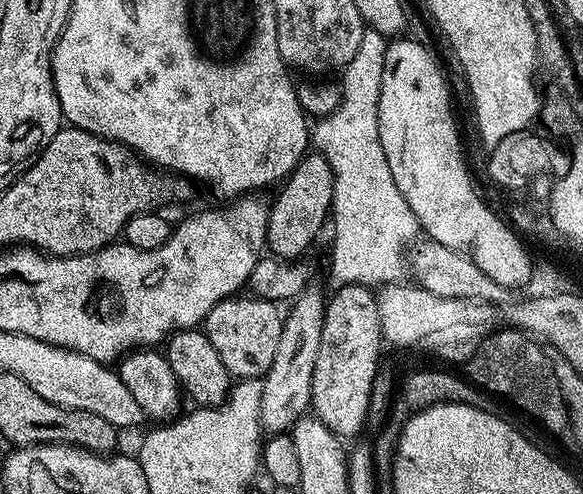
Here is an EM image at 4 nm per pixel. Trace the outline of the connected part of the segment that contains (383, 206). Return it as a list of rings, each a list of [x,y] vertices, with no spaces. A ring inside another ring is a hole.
[[[372,29],[366,30],[363,41],[359,41],[359,50],[356,51],[355,57],[351,57],[351,61],[344,67],[343,74],[340,76],[342,79],[339,79],[339,86],[341,88],[341,100],[339,101],[339,105],[327,116],[328,122],[337,123],[340,119],[346,119],[349,124],[337,123],[334,127],[314,126],[311,131],[312,146],[316,148],[320,154],[324,155],[327,165],[331,165],[331,173],[333,174],[333,206],[331,208],[333,252],[329,255],[329,275],[333,279],[341,279],[337,281],[356,281],[362,285],[374,285],[373,283],[377,283],[376,285],[384,285],[386,283],[402,282],[402,280],[406,278],[405,275],[407,275],[407,252],[410,250],[414,240],[418,238],[416,235],[419,235],[415,213],[411,213],[411,205],[407,205],[403,193],[399,193],[399,185],[395,185],[395,177],[391,177],[391,165],[387,165],[387,153],[383,153],[383,141],[379,141],[379,89],[383,85],[383,65],[385,64],[386,46],[386,36]],[[353,99],[361,99],[361,107],[349,107],[352,105]]]

